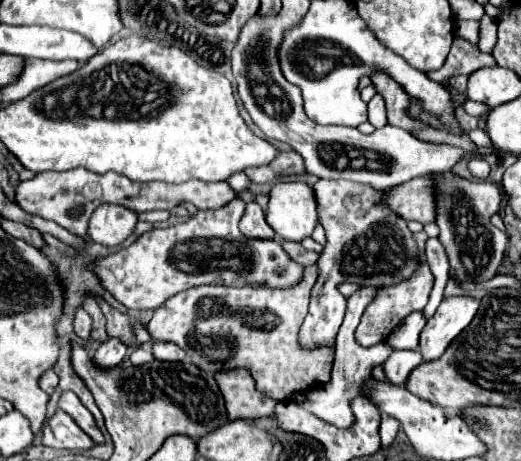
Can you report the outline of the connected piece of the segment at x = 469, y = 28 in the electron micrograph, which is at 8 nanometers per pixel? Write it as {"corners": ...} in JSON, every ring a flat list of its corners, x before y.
{"corners":[[456,21,456,35,464,35,478,43,478,21]]}

